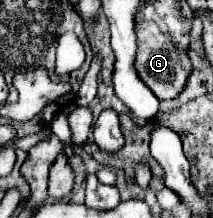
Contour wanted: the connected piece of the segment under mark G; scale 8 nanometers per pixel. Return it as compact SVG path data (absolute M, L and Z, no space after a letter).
M144 22L136 24L138 36L138 76L146 82L146 86L156 94L158 100L172 100L182 92L186 78L190 74L190 58L186 52L178 52L168 36L164 36L156 24Z

